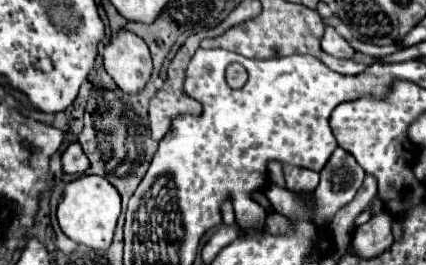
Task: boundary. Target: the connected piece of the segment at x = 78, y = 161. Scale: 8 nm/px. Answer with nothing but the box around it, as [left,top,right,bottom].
[62,144,90,174]

